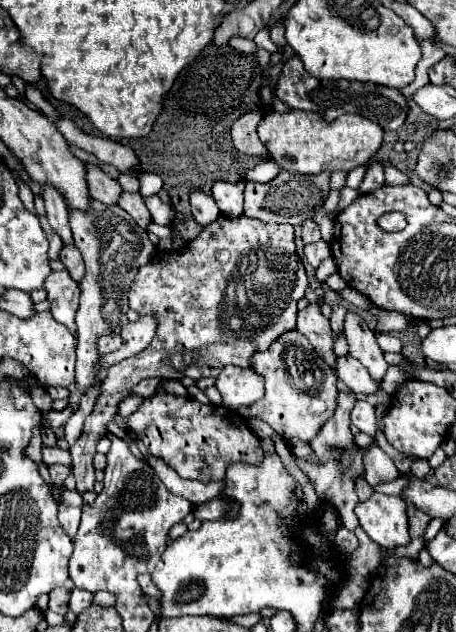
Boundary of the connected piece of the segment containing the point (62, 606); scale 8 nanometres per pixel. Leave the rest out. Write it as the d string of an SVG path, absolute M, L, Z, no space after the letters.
M56 588L56 590L50 592L50 604L48 604L48 608L64 616L68 612L68 600L70 600L70 590Z

